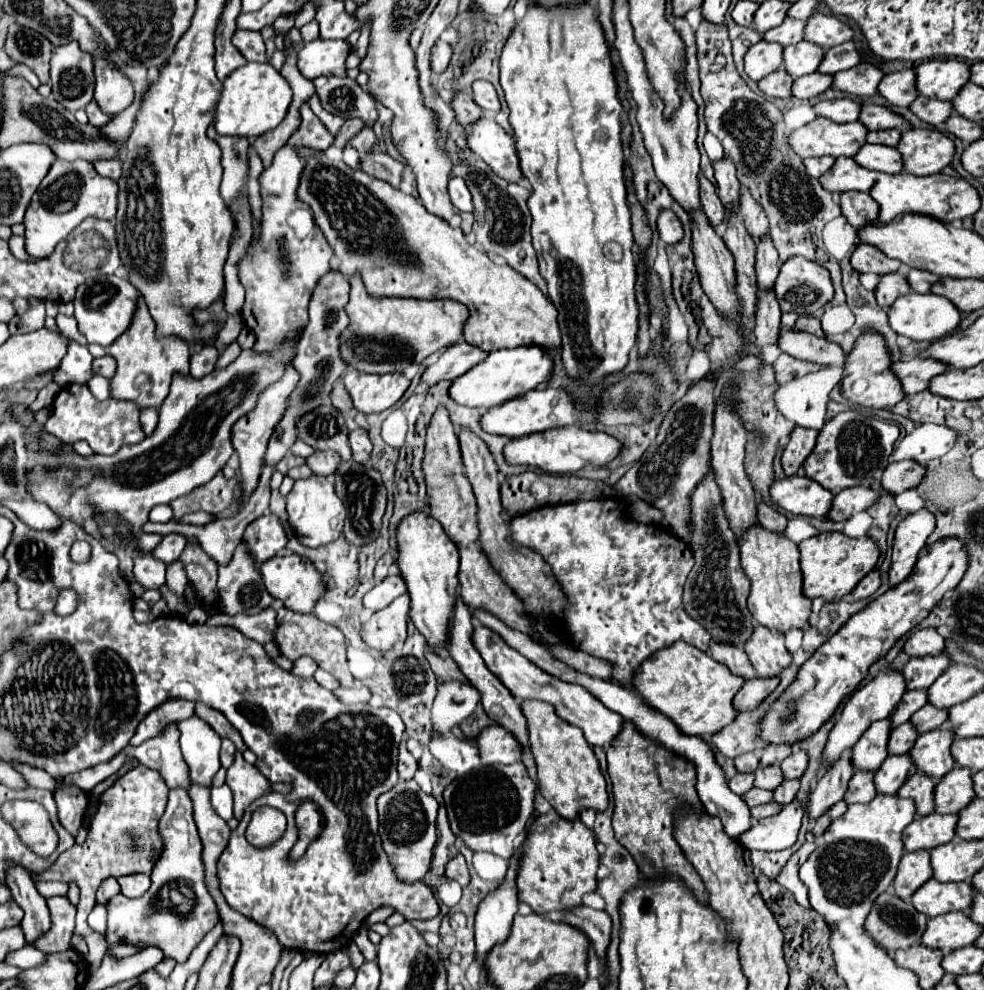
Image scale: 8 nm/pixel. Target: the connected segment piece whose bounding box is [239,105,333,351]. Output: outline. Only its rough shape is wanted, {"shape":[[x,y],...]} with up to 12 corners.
{"shape":[[307,105],[259,177],[261,237],[239,265],[255,351],[301,331],[333,249],[297,197],[299,147],[333,137]]}

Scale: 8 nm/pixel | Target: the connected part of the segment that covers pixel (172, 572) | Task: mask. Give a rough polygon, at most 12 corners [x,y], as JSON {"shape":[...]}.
{"shape":[[183,563],[166,568],[166,584],[183,595],[188,584]]}

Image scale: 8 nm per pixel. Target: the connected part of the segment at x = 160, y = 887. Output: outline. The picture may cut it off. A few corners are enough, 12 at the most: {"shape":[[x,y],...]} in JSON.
{"shape":[[184,789],[159,819],[149,891],[105,905],[107,945],[185,963],[215,927]]}

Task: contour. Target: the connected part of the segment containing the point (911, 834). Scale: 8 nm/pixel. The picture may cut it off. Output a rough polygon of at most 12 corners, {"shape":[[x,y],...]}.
{"shape":[[959,815],[917,817],[903,831],[907,851],[955,837]]}

